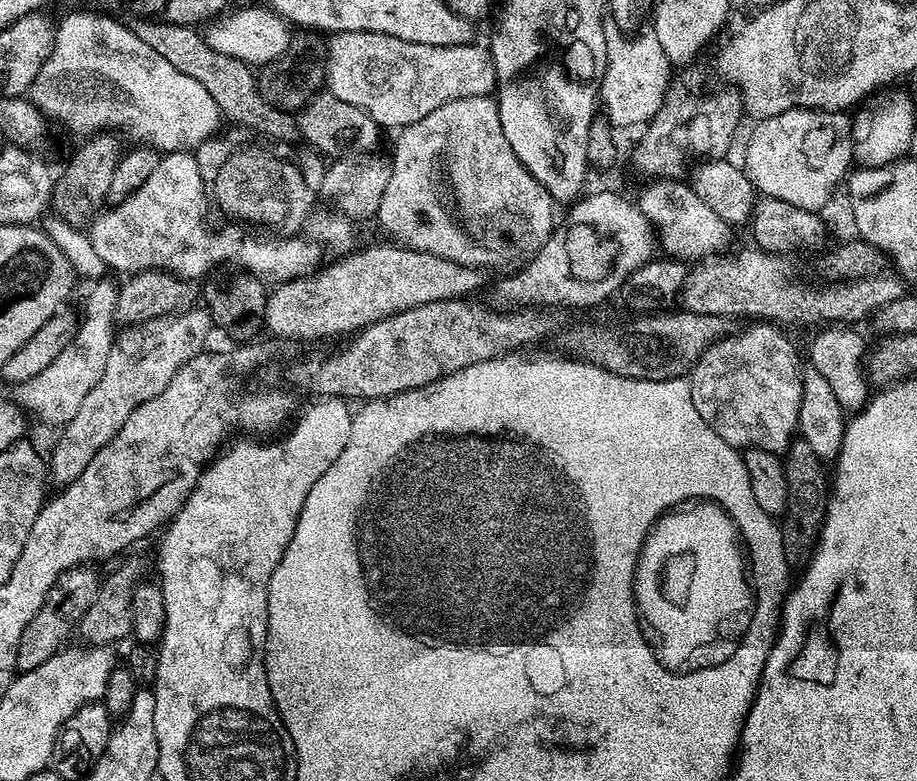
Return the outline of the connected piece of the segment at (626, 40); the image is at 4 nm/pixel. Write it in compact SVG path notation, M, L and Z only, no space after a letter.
M611 22L604 25L606 70L600 79L598 100L604 103L603 115L616 130L632 128L635 124L642 126L649 122L658 113L664 95L674 80L674 65L666 58L666 50L662 50L652 30L644 31L626 34Z

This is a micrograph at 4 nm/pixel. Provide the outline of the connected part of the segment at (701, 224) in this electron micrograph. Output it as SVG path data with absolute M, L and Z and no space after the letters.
M664 176L650 181L636 198L636 205L647 216L649 221L657 228L659 247L664 252L679 260L688 260L690 256L699 257L705 252L721 251L728 236L730 226L720 218L708 203L699 198L689 183L678 181L678 178Z

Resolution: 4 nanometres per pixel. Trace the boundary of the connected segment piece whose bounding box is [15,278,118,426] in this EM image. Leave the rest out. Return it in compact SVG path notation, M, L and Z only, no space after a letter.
M100 278L88 292L88 301L84 304L85 320L79 321L70 339L65 343L62 354L46 366L40 374L34 374L29 380L21 380L15 385L19 407L25 413L37 416L48 424L63 426L69 424L78 414L78 406L82 406L82 398L94 390L98 378L102 378L102 370L106 370L106 360L110 358L114 331L112 322L116 317L117 285L112 285L108 278Z

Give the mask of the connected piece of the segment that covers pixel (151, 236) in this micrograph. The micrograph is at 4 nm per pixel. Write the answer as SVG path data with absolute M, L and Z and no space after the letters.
M188 150L169 152L168 155L172 157L172 160L169 160L166 154L161 155L154 167L156 176L150 174L152 180L146 179L142 186L138 186L137 190L140 191L140 196L136 196L133 192L125 196L124 199L128 201L128 204L120 200L124 208L116 204L120 212L109 207L112 216L101 211L99 214L104 220L100 219L98 215L95 217L100 224L92 220L90 230L95 232L96 236L88 232L88 237L94 250L98 253L98 258L102 258L102 262L109 269L118 268L120 271L126 272L125 274L138 273L148 269L163 269L175 272L180 277L196 278L196 268L189 268L187 265L192 264L192 252L204 252L204 228L200 228L200 208L210 208L210 200L205 193L196 191L196 188L201 188L206 184L206 176L204 172L196 176L196 170L202 164L200 160L192 164L193 160L188 160L191 154L192 152Z

